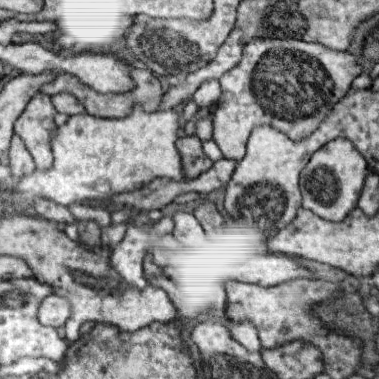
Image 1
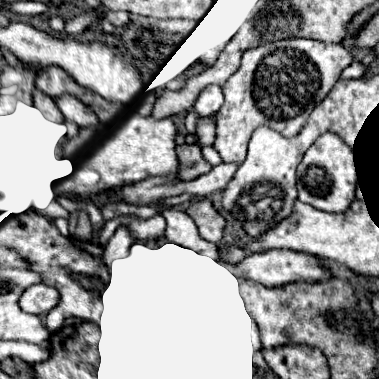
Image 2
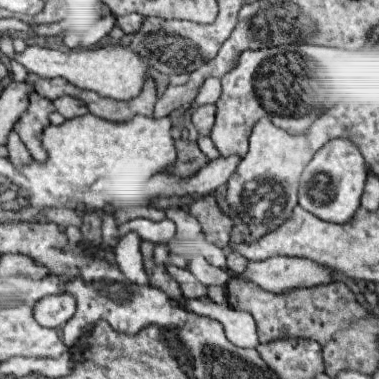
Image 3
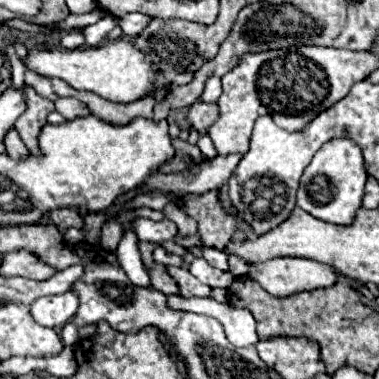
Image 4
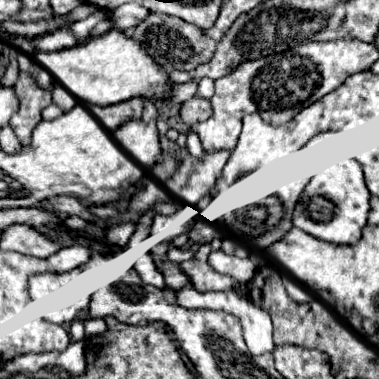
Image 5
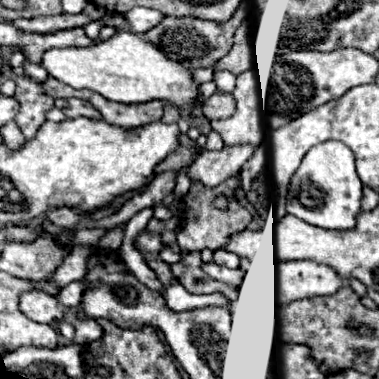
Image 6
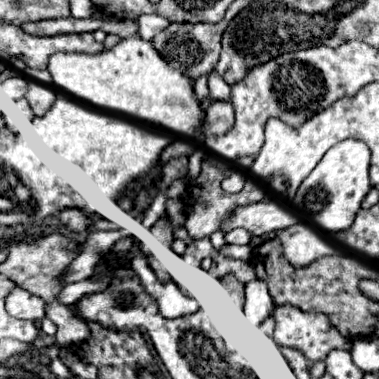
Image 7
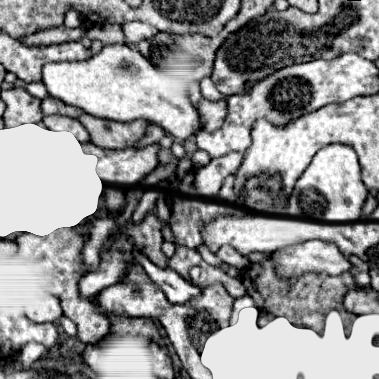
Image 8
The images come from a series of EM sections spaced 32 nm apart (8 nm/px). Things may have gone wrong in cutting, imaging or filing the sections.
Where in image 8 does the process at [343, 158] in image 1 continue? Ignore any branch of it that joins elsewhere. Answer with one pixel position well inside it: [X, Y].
[327, 201]

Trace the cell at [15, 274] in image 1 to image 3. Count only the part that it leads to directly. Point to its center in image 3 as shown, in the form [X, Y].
[11, 265]

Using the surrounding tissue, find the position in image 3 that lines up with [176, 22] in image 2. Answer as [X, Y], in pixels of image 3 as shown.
[181, 23]

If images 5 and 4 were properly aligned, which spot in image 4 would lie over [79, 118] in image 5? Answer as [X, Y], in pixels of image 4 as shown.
[79, 130]

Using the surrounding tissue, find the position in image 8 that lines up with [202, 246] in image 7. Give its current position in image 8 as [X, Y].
[190, 254]

